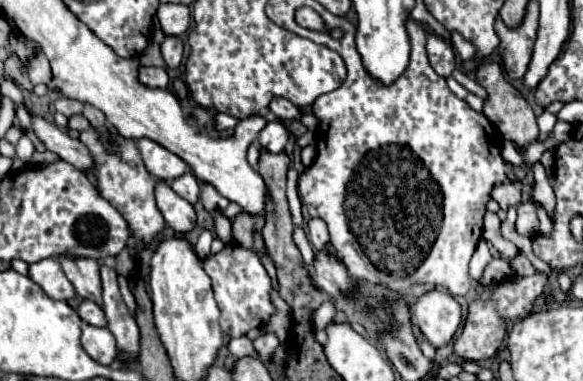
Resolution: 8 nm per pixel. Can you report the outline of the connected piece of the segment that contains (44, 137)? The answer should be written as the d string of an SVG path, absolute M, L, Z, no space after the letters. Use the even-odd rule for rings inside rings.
M30 112L30 118L32 118L32 130L40 138L40 142L46 146L46 150L58 154L62 160L70 162L78 170L92 168L92 158L88 156L88 148L84 148L80 140L70 138L56 124L46 122L42 116L36 116Z

